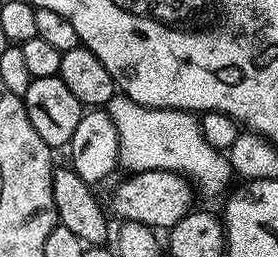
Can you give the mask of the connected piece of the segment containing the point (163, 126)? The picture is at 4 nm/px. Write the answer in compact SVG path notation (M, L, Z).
M120 92L114 93L107 111L118 133L118 163L121 170L170 170L189 179L198 195L226 193L225 185L229 178L234 177L233 166L222 151L211 148L211 144L203 140L196 113L147 108L143 104L135 104L135 100Z

